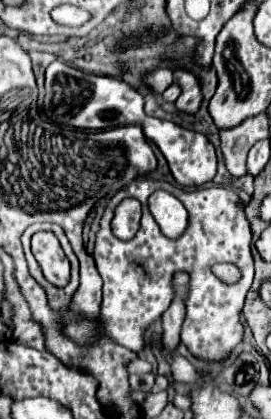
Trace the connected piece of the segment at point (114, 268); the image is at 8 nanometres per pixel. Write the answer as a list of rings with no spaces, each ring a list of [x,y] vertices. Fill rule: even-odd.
[[[136,177],[126,189],[118,191],[106,205],[104,215],[100,219],[100,229],[96,233],[96,245],[94,245],[94,257],[96,257],[96,267],[98,273],[104,279],[104,299],[100,307],[98,319],[84,319],[80,313],[74,313],[70,303],[72,295],[76,293],[78,287],[78,259],[71,251],[71,245],[63,229],[58,225],[50,223],[36,223],[30,225],[24,235],[22,235],[22,245],[26,253],[26,261],[30,267],[32,277],[44,287],[48,295],[48,305],[50,309],[60,315],[60,325],[62,325],[62,335],[72,339],[80,347],[90,347],[96,343],[100,337],[110,337],[118,345],[130,349],[130,351],[142,351],[144,349],[144,331],[162,317],[162,313],[168,309],[168,305],[174,299],[174,273],[176,271],[188,271],[190,273],[190,283],[188,283],[188,297],[186,297],[186,319],[180,331],[182,343],[190,349],[190,353],[212,365],[212,363],[222,363],[230,357],[232,349],[244,339],[244,327],[240,323],[242,307],[246,293],[252,287],[254,279],[254,259],[252,259],[252,231],[250,223],[244,215],[242,209],[242,199],[238,193],[230,187],[206,187],[206,189],[180,189],[174,187],[166,181],[152,179],[152,177]],[[156,189],[164,189],[178,197],[184,207],[188,209],[188,227],[178,239],[168,239],[162,235],[158,223],[154,221],[152,213],[148,211],[148,197]],[[134,197],[142,203],[142,225],[140,231],[132,241],[120,241],[118,237],[112,235],[110,221],[114,217],[116,205],[126,199]],[[38,231],[52,231],[66,257],[72,263],[72,279],[70,285],[55,288],[52,283],[46,281],[40,266],[34,255],[30,253],[30,237]],[[214,263],[232,263],[240,269],[242,277],[240,281],[228,285],[220,281],[210,267]]]

